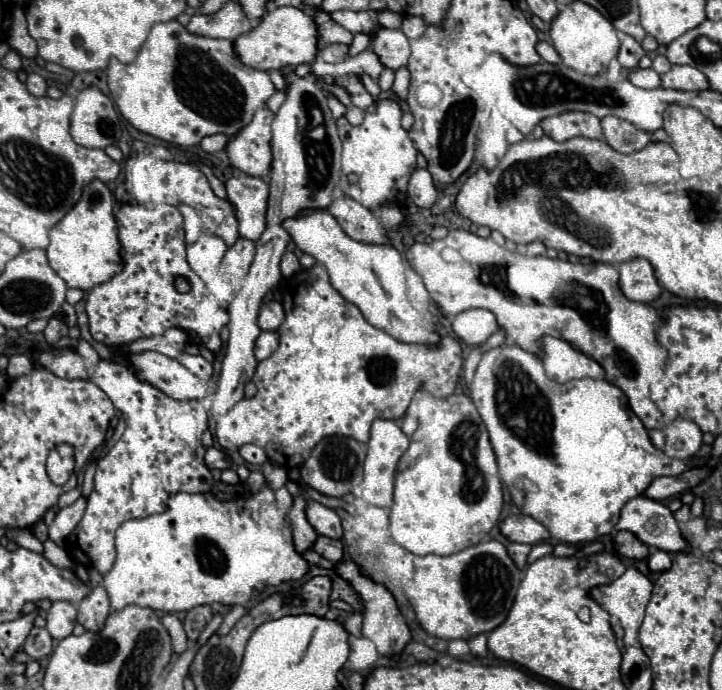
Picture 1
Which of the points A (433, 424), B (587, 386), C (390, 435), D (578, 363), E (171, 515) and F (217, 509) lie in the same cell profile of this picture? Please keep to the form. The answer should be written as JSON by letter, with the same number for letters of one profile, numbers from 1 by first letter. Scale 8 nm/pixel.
{"A":1,"B":2,"C":3,"D":4,"E":5,"F":5}

